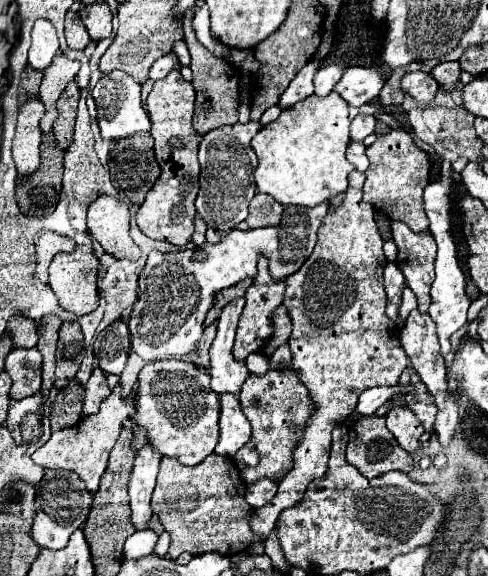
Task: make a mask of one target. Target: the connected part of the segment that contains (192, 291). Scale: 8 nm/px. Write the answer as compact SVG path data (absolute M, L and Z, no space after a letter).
M321 203L319 207L287 207L283 211L281 223L275 227L265 229L247 229L229 231L219 243L203 243L201 247L193 249L179 249L173 253L159 253L153 251L147 259L147 265L143 267L139 275L139 299L135 303L135 309L129 319L129 331L131 331L131 349L145 361L161 361L161 359L181 359L183 355L197 349L197 343L203 335L203 319L207 317L209 309L213 307L213 297L223 287L237 285L245 277L255 279L257 275L257 261L261 257L269 259L269 265L273 265L273 279L287 279L299 267L307 261L311 255L315 241L317 241L317 229L321 225L321 219L327 215L329 205Z

